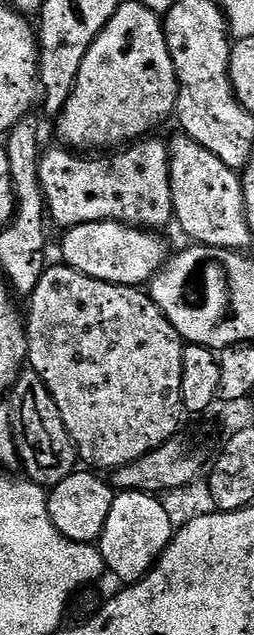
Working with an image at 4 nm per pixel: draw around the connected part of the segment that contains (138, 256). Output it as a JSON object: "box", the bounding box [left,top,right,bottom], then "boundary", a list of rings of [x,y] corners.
{"box":[61,220,167,285],"boundary":[[[114,220],[80,224],[62,236],[65,237],[61,240],[61,256],[68,267],[112,284],[148,285],[167,259],[165,244],[156,231],[133,228]]]}

